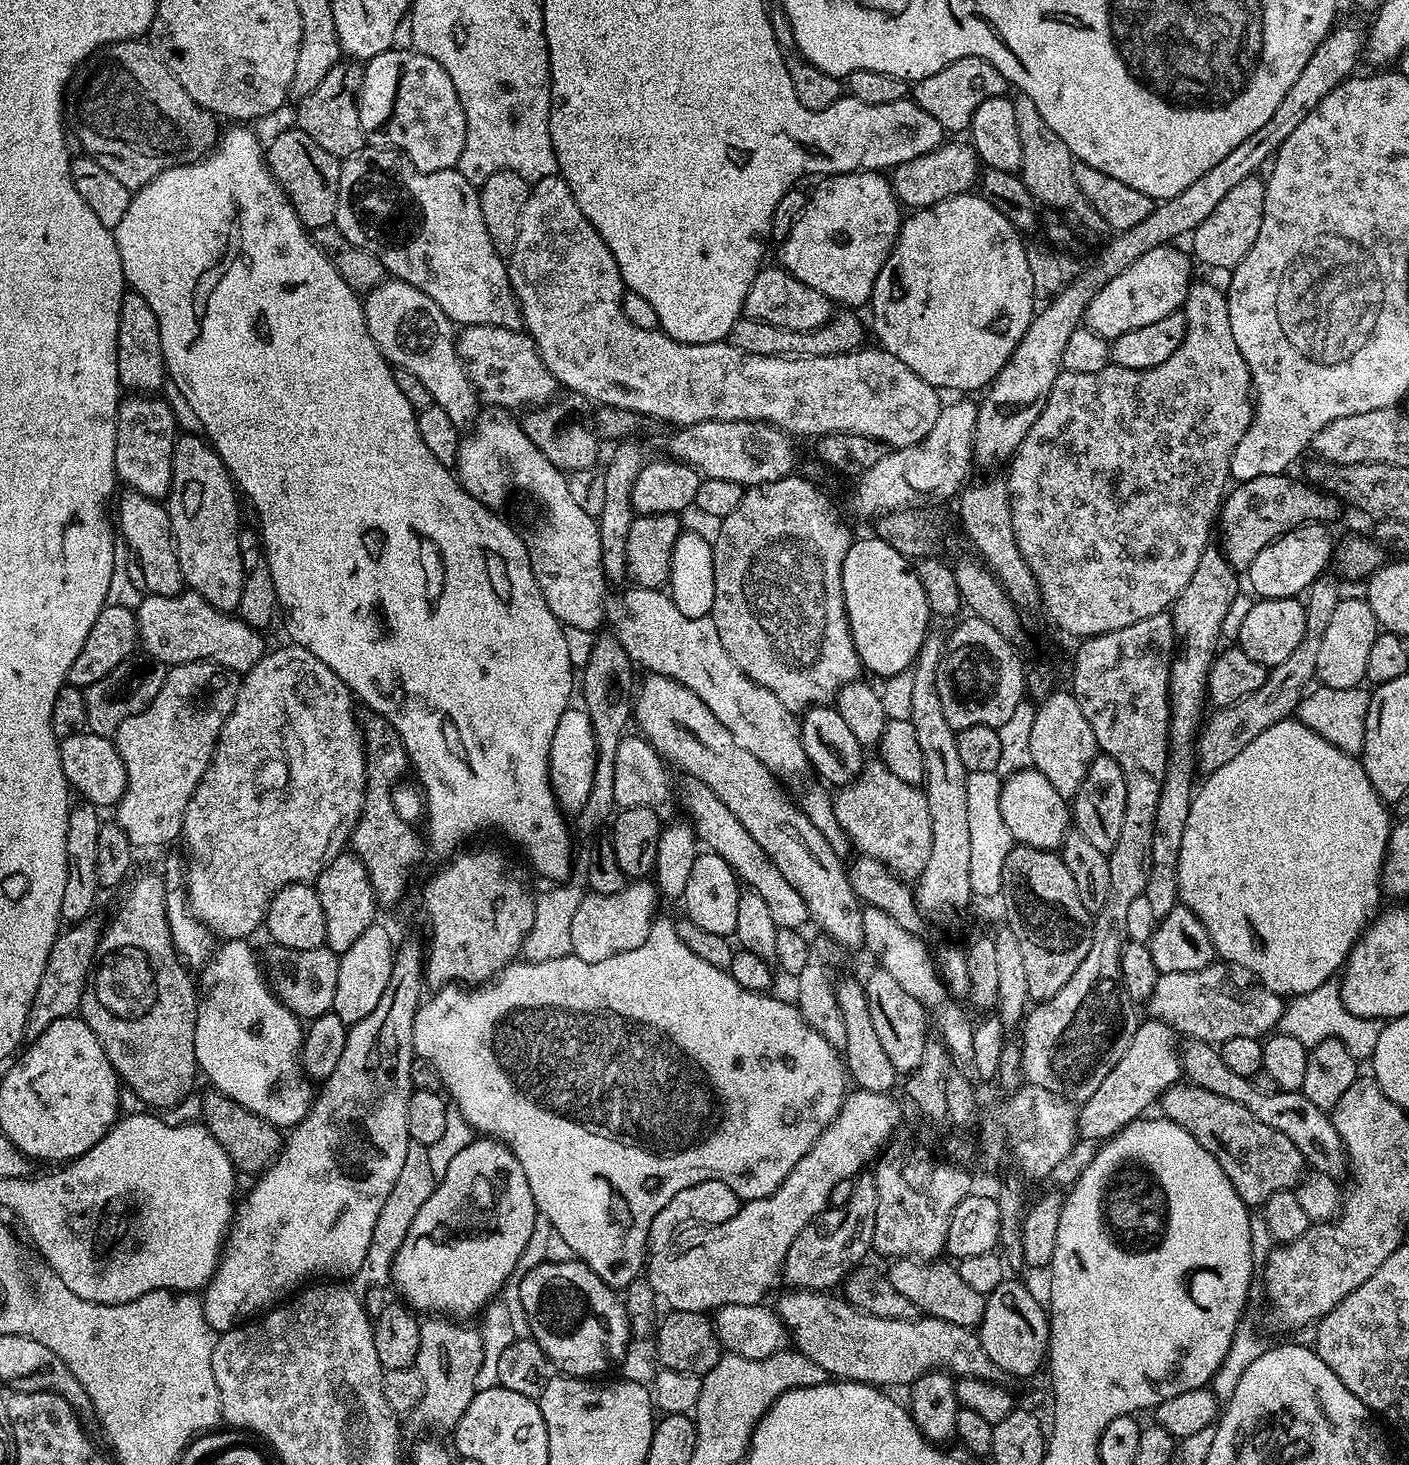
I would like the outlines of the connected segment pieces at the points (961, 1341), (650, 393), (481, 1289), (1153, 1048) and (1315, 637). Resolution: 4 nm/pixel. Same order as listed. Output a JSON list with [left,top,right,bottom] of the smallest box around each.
[[774,1290,998,1386],[506,174,942,450],[390,1138,537,1318],[1076,1018,1182,1142],[1197,572,1342,775]]

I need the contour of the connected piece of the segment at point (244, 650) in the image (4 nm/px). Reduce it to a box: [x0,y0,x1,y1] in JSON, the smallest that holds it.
[134,590,266,674]

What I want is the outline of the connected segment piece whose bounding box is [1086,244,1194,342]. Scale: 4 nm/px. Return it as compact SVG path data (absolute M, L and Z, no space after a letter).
M1163 244L1158 246L1152 252L1142 254L1138 262L1134 262L1126 270L1122 270L1120 276L1110 278L1096 292L1096 299L1091 300L1088 304L1086 313L1086 326L1090 330L1097 332L1100 337L1109 342L1116 340L1122 332L1126 330L1138 330L1138 326L1158 322L1160 316L1165 316L1171 312L1183 309L1184 293L1186 286L1193 283L1191 259L1184 260L1180 252L1175 252L1175 247Z

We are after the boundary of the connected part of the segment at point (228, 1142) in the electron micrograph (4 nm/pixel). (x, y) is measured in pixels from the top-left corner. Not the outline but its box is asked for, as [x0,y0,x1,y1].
[202,1090,285,1174]

